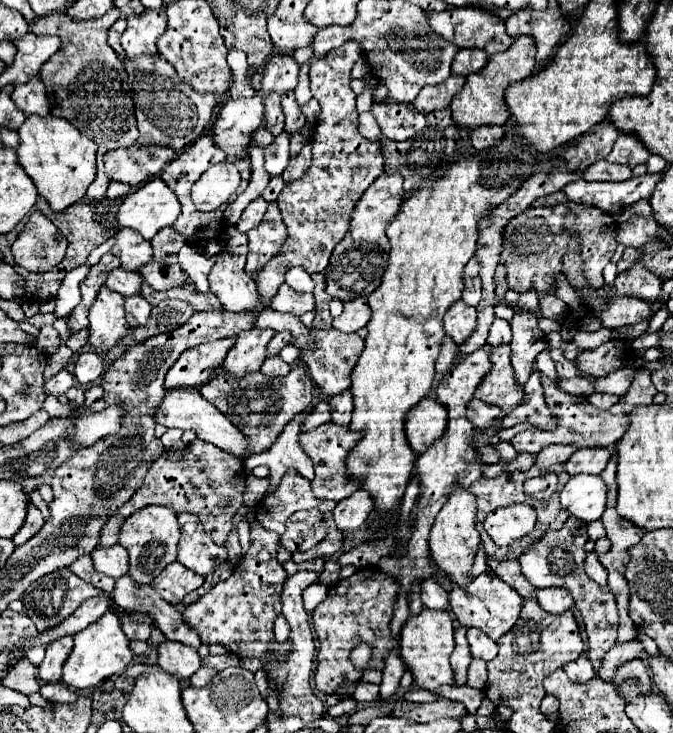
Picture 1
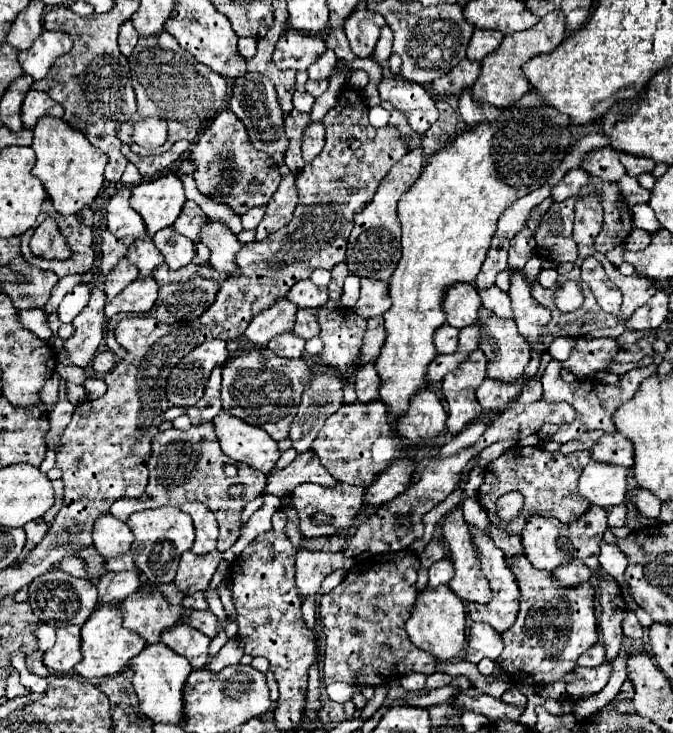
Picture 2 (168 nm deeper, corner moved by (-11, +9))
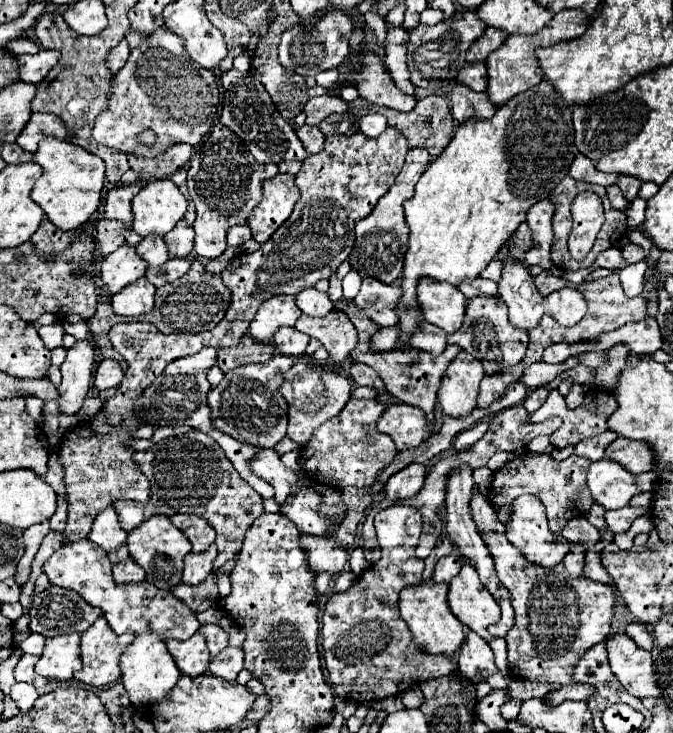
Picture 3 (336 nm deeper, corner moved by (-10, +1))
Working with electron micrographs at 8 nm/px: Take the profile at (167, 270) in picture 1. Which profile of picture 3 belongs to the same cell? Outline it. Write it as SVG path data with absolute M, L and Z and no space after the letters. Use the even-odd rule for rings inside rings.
M181 219L165 237L165 245L169 251L169 257L187 257L193 251L193 227L185 223L185 219Z

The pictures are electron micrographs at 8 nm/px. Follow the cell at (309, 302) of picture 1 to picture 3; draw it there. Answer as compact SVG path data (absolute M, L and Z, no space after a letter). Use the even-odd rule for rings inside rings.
M303 289L297 297L295 297L297 307L305 313L305 315L327 315L333 309L333 303L329 301L329 297L325 293L319 293L317 289Z

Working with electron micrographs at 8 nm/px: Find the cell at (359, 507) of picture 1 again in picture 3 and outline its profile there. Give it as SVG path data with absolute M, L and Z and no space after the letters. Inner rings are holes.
M411 463L405 469L401 469L389 477L389 481L383 487L383 493L387 499L393 499L393 501L409 499L423 487L425 475L427 475L425 465Z

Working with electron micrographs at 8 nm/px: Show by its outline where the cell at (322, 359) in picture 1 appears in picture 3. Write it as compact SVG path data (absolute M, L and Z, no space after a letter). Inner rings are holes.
M333 309L325 317L301 315L297 319L295 329L319 339L333 363L343 363L359 341L355 325L349 321L349 317L343 311L337 309Z

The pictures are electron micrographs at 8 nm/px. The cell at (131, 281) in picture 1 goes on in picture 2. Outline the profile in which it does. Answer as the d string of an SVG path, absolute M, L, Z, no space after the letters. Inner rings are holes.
M150 235L140 239L140 241L134 241L128 247L128 255L126 257L128 257L128 261L132 261L138 267L142 277L150 275L164 261L164 257L160 257L160 251L156 249L156 245L154 245Z

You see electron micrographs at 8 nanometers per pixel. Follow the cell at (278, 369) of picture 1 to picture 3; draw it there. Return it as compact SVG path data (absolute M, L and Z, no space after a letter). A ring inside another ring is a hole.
M283 327L273 337L275 353L291 355L291 357L303 355L307 343L309 343L309 337L305 333L299 333L295 327Z

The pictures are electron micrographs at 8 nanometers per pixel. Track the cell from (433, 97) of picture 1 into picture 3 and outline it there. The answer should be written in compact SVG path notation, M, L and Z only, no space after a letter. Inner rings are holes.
M467 63L457 75L457 83L467 85L473 91L485 91L485 87L487 87L485 65L483 63Z

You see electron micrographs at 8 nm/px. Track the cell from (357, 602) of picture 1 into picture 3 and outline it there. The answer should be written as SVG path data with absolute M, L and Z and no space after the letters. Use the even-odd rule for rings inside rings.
M391 505L377 513L375 531L383 557L363 571L347 591L331 595L321 619L323 657L333 693L357 703L393 697L417 683L457 671L455 659L429 655L415 647L397 607L401 589L421 581L423 561L415 557L415 545L421 535L421 513L411 507Z

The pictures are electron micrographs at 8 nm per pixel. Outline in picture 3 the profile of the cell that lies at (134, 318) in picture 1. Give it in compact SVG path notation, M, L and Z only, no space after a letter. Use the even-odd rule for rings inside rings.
M141 277L139 281L127 285L121 293L113 295L111 299L113 313L139 317L153 309L153 297L155 297L155 287L145 277Z

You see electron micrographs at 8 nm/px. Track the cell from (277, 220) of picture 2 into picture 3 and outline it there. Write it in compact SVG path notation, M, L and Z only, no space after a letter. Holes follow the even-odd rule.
M277 175L265 185L265 195L259 207L253 209L247 225L251 227L253 239L265 243L279 225L287 221L293 205L299 201L299 189L295 187L293 175Z

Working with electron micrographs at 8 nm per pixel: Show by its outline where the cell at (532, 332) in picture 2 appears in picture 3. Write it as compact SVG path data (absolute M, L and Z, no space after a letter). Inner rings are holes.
M507 263L499 281L499 295L509 307L509 321L521 331L531 331L545 315L543 299L533 277L521 263Z

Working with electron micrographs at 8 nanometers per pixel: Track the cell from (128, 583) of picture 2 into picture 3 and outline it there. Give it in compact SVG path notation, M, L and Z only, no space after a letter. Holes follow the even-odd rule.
M127 559L123 565L113 567L113 579L115 579L115 583L129 585L129 583L143 581L145 573L143 573L143 569L139 565L135 565L131 559Z

